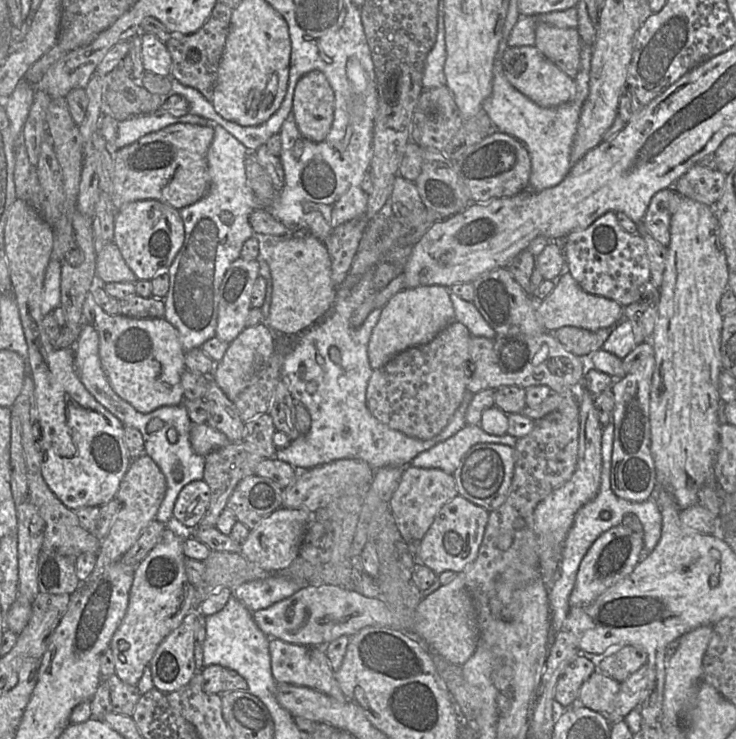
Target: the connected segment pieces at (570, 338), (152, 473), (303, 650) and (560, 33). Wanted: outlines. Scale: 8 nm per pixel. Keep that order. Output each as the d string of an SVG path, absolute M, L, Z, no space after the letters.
M616 325L589 331L573 326L565 326L553 332L557 340L570 352L588 358L593 352L602 349L604 342L615 329Z
M146 454L130 462L115 496L119 503L116 517L108 534L101 541L95 567L81 584L94 581L109 565L120 560L139 538L146 527L155 519L166 493L166 479L157 464Z
M270 639L269 653L271 672L277 684L305 686L320 691L340 702L348 700L335 680L334 671L322 646L299 645L279 639Z
M538 23L534 46L570 78L576 77L582 46L577 28L558 28Z

